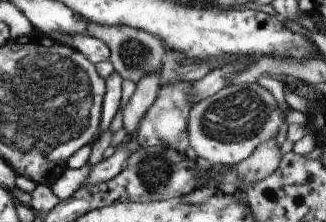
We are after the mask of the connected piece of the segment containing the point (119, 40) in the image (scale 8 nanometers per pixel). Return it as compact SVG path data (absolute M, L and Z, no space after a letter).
M93 22L86 24L85 33L87 36L99 38L110 50L108 61L112 64L113 70L122 79L127 78L136 83L141 76L159 72L162 61L166 55L161 41L148 32L125 25L111 25L108 27L99 26Z

